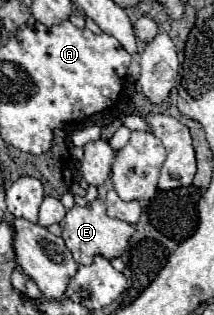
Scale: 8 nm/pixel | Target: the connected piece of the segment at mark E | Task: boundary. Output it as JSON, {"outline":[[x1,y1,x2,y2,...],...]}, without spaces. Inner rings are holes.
{"outline":[[94,199,92,205,74,205,62,219,60,227,62,227,62,239,66,241,68,251,74,255,74,259,80,265,90,265,96,255,102,255,108,261,120,257,126,251,128,241,136,231,134,225,108,217,106,205,100,199]]}

